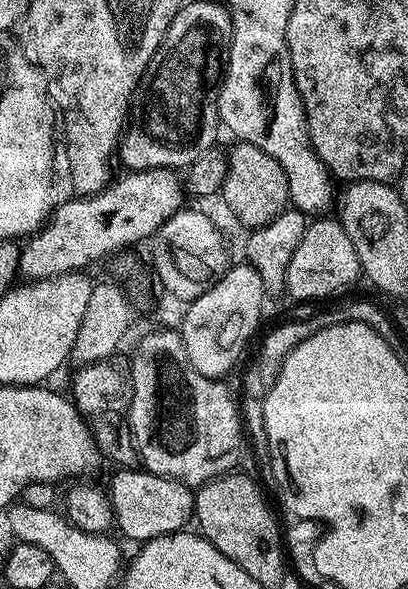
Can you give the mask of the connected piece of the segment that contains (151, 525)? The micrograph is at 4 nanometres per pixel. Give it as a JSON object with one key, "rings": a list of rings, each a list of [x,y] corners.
{"rings":[[[121,468],[107,484],[109,500],[113,504],[113,518],[116,531],[121,531],[129,540],[144,542],[160,536],[180,532],[185,524],[194,519],[194,489],[188,484],[166,476],[156,476],[137,468]]]}

